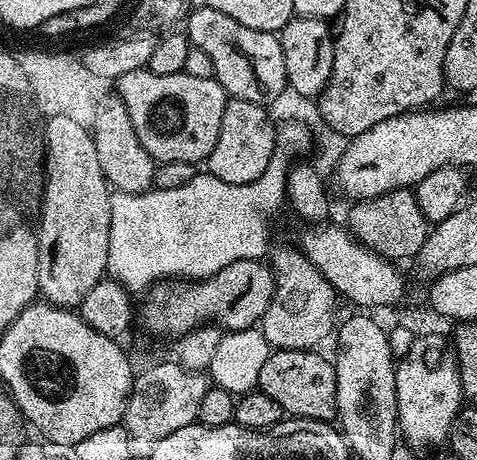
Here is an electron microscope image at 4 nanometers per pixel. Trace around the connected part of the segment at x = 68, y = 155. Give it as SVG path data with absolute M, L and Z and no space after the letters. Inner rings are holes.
M57 115L44 122L43 130L44 188L41 219L37 222L38 292L50 305L75 309L108 270L112 194L99 164L93 134L87 127Z

